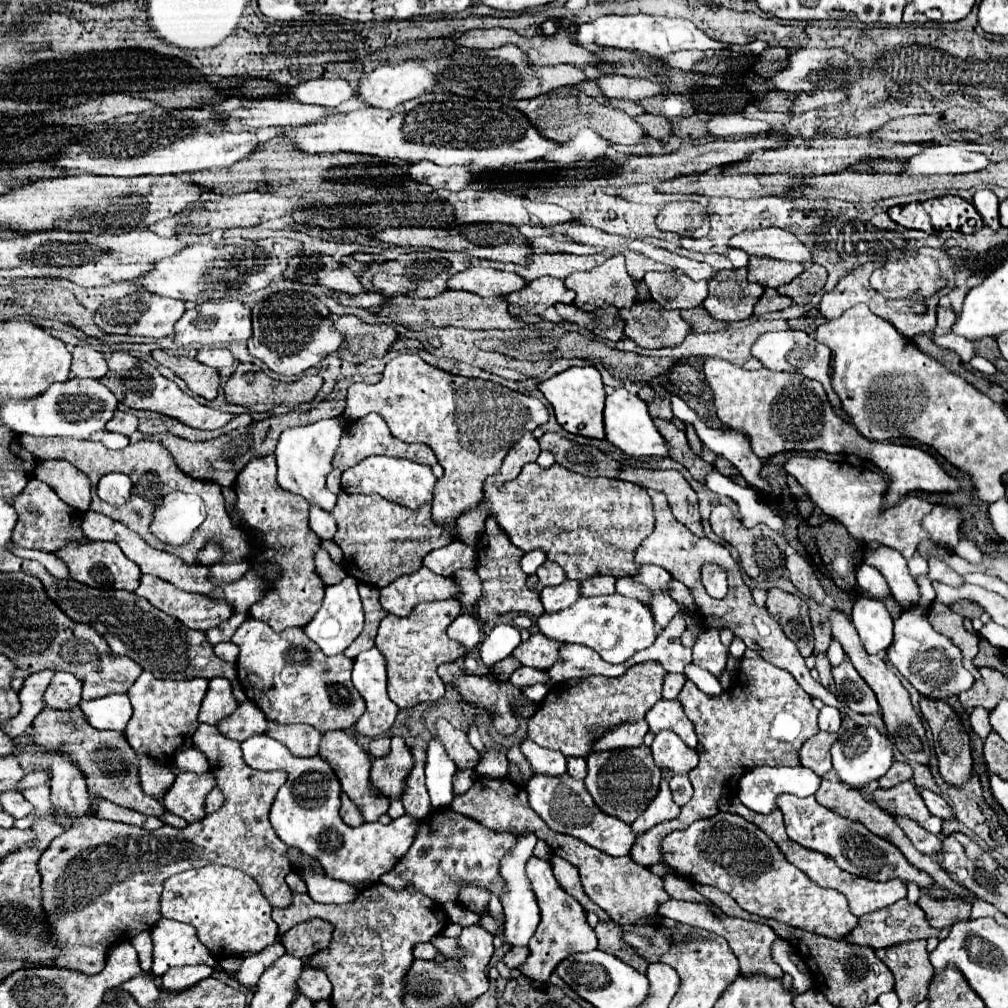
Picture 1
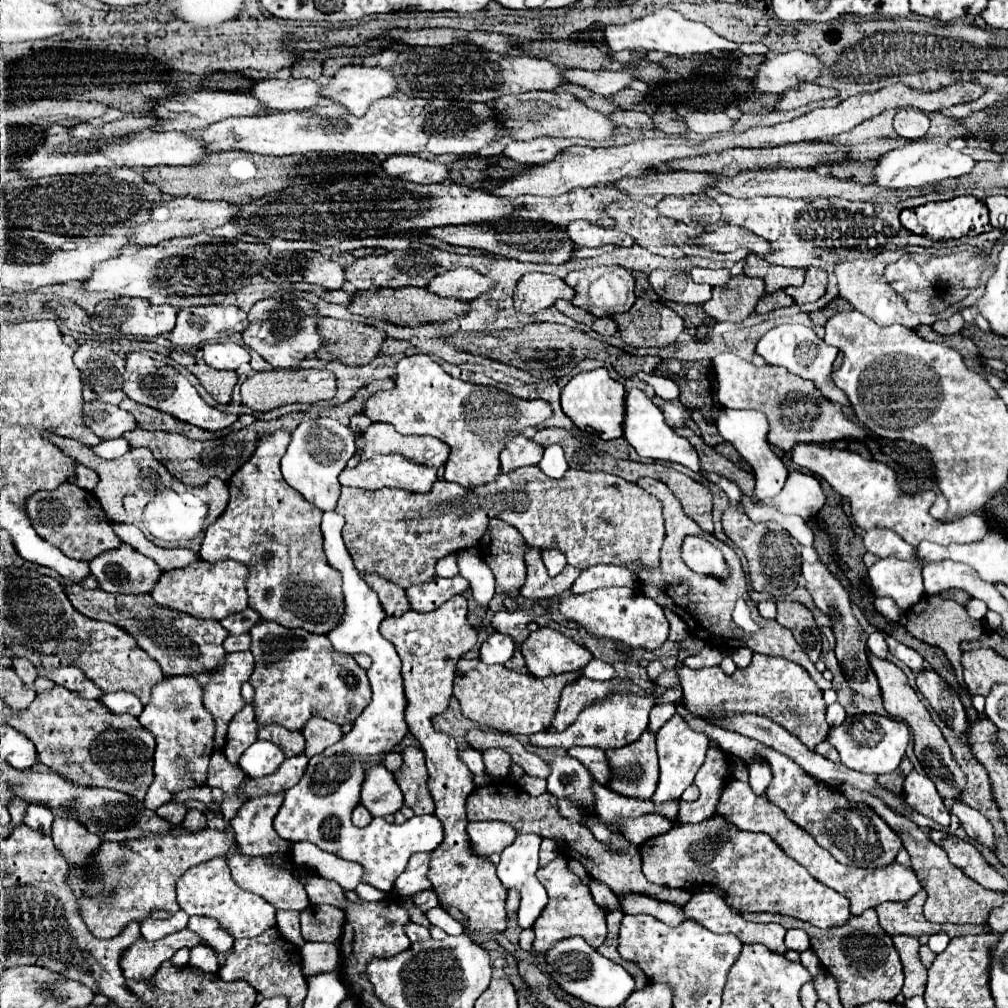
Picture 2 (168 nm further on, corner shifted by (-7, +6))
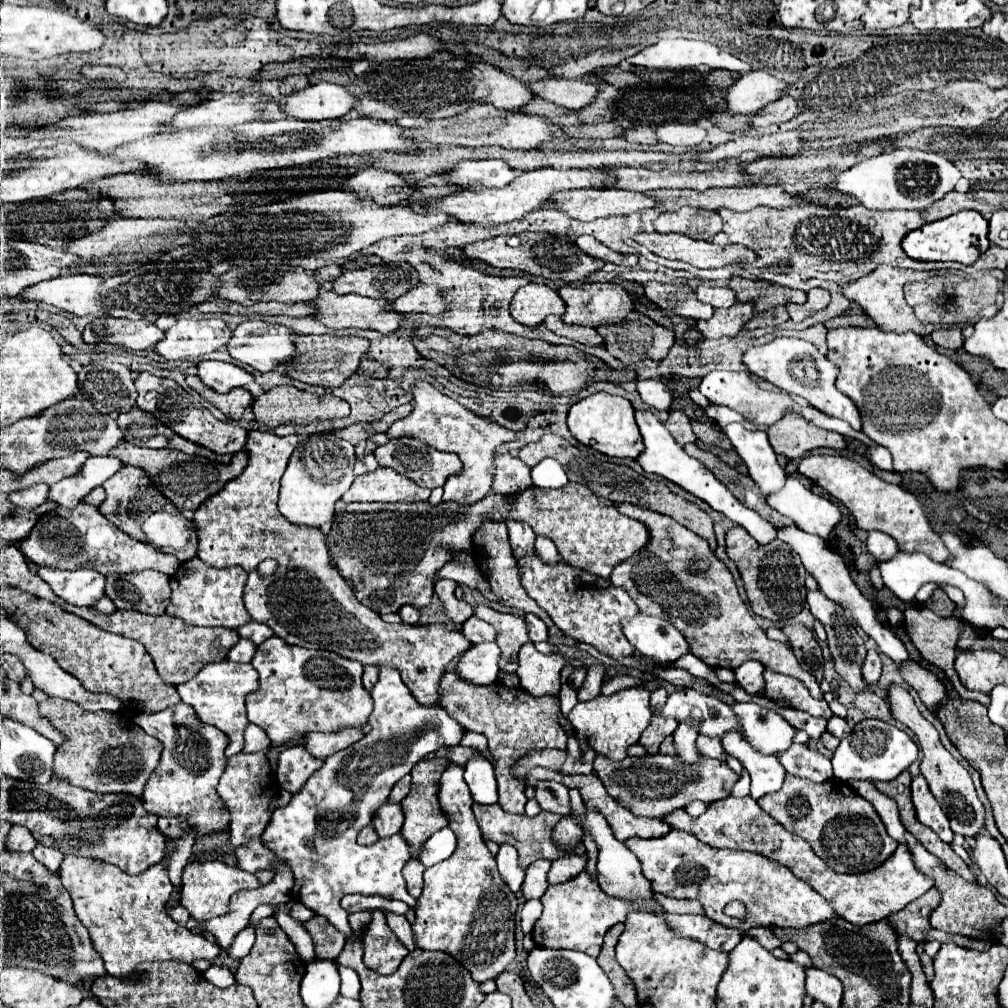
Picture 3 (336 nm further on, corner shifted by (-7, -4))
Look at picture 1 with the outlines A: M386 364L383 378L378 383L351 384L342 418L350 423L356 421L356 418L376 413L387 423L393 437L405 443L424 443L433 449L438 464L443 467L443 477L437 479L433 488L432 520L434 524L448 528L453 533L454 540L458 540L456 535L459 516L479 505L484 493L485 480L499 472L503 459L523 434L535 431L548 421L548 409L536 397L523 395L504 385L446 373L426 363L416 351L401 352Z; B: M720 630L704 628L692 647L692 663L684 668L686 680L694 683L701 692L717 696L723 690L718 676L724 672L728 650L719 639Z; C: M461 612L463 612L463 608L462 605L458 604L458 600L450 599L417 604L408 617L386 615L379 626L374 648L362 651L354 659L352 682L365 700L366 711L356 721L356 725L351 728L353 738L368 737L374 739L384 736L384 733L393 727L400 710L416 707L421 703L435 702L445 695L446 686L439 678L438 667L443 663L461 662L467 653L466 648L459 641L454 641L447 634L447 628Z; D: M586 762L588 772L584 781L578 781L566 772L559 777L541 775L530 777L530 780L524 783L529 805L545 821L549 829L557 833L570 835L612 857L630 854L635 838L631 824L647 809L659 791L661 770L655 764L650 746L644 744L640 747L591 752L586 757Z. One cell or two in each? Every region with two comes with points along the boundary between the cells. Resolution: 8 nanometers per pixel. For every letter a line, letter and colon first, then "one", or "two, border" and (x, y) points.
A: one
B: two, border (692, 662), (705, 668), (717, 676)
C: two, border (374, 648), (384, 657), (387, 676), (386, 690), (388, 696), (399, 710)
D: two, border (584, 781), (584, 787), (602, 811), (630, 824)

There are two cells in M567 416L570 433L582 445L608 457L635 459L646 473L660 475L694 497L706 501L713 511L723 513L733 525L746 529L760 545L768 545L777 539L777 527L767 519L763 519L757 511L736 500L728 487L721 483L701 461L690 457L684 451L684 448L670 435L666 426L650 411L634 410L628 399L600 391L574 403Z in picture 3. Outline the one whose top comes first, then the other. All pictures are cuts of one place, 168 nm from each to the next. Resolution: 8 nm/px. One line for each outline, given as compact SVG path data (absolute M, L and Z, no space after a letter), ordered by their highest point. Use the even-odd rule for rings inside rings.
M605 391L594 392L574 403L567 414L570 433L582 445L586 445L608 457L635 459L643 453L644 441L635 420L634 406L622 396Z
M635 410L635 420L643 437L645 447L643 453L636 458L636 462L644 469L643 471L660 475L666 481L679 485L694 497L704 502L706 501L713 511L723 513L733 525L746 529L758 544L768 545L768 543L772 543L777 539L777 527L774 527L767 519L763 519L757 511L744 506L740 501L736 500L728 487L721 483L701 461L690 457L684 451L684 448L675 441L666 426L653 413L646 410Z

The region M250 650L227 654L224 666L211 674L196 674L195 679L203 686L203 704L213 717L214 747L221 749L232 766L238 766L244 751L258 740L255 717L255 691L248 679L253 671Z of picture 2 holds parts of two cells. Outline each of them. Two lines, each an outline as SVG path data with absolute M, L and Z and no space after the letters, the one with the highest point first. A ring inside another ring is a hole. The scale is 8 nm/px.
M248 650L245 652L227 654L224 666L216 670L216 672L193 675L193 677L203 686L203 704L213 717L215 750L222 750L224 748L230 722L232 722L232 719L241 711L241 707L244 705L241 688L244 682L248 682L253 667L253 656L250 650Z
M244 682L241 688L243 707L230 722L226 744L221 750L225 759L232 766L238 766L244 751L258 740L257 721L255 717L255 691L250 682Z

